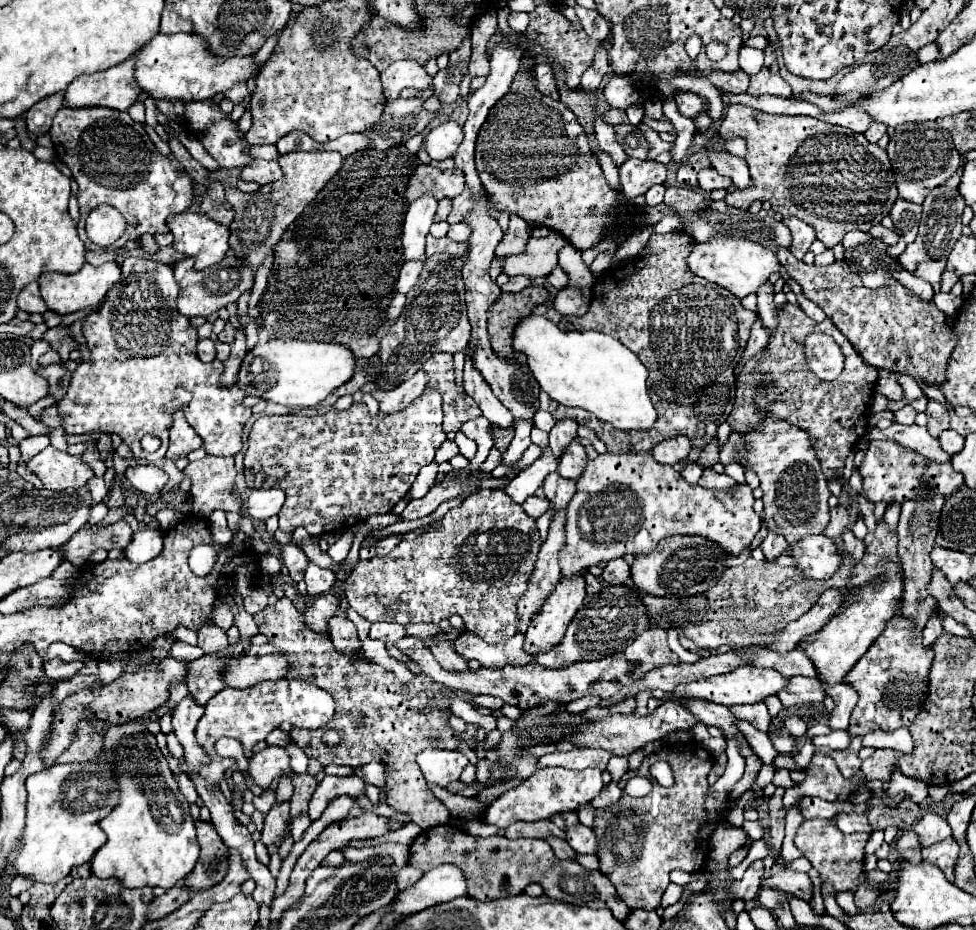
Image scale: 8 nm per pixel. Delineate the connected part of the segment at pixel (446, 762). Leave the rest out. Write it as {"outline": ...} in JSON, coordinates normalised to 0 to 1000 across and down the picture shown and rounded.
{"outline":[[[440,803],[427,810],[427,823],[433,829],[438,842],[450,846],[458,846],[462,840],[468,840],[478,820],[481,816],[472,808]]]}

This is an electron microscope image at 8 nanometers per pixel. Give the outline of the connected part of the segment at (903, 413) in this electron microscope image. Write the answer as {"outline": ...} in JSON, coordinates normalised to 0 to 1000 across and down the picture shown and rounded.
{"outline":[[[927,435],[925,440],[917,442],[915,446],[917,446],[917,448],[915,448],[915,453],[919,453],[919,455],[925,455],[925,457],[933,457],[933,455],[938,455],[940,442],[938,442],[933,435]]]}

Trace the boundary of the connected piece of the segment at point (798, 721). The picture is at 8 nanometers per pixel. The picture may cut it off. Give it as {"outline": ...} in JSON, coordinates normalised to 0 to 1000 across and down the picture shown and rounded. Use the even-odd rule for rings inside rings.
{"outline":[[[810,769],[810,771],[806,771],[804,775],[802,775],[802,780],[804,780],[804,784],[808,786],[808,790],[813,792],[813,795],[823,795],[825,792],[825,786],[827,786],[827,780],[825,780],[825,775],[821,773],[821,771],[817,771],[817,769]]]}

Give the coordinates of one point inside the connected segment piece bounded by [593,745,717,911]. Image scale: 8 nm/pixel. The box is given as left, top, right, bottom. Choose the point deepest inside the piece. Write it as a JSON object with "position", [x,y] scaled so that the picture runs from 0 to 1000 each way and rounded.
{"position":[684,891]}

